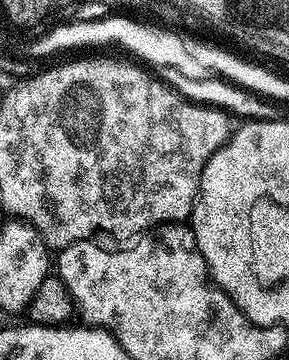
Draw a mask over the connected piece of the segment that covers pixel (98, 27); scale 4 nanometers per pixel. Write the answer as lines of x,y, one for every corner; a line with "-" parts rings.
80,19
77,25
71,22
59,24
53,32
48,31
46,33
45,40
46,47
57,52
87,48
97,44
119,44
123,49
129,51
126,53
142,63
153,64
151,66
155,68
162,68
165,65
173,66
175,70
181,71
181,74
189,78
201,78
203,80
203,60
199,60
199,56
195,56
195,48
191,48
191,41
183,42
183,40
171,36
171,34
159,32
159,30
153,30
153,28
145,28
145,26
139,26
139,24
129,22
129,20
109,20
108,22
96,22
89,25
87,21

